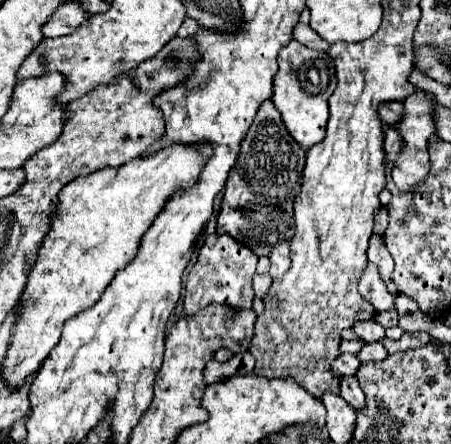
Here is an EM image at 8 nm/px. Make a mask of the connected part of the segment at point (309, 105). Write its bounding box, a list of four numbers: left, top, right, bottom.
[274,40,336,148]

